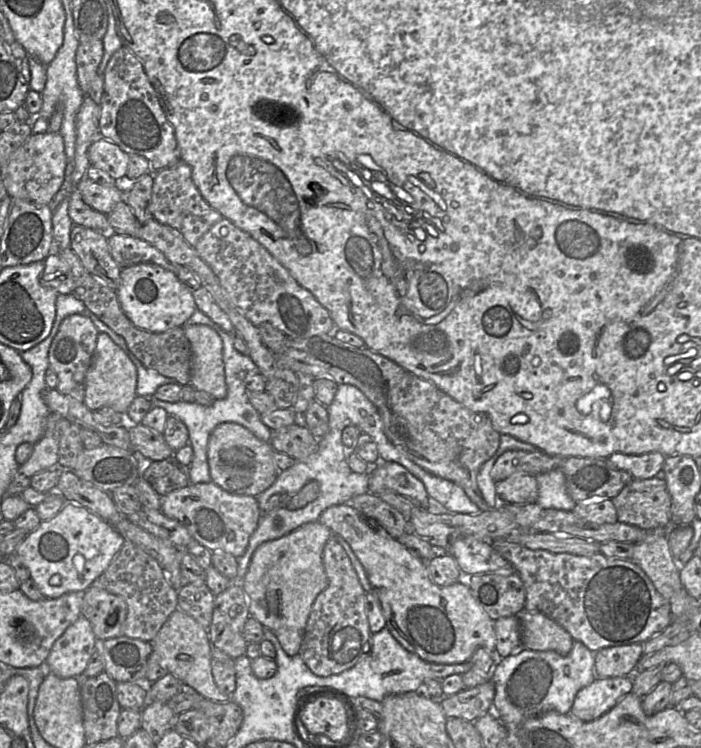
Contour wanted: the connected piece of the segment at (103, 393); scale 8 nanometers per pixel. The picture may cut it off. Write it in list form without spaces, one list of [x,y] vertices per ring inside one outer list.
[[[99,332],[91,364],[85,378],[84,403],[91,411],[110,407],[114,411],[126,414],[137,396],[137,369],[127,354],[103,332]]]

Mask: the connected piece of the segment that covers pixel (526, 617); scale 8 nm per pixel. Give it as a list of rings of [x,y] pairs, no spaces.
[[[523,610],[520,619],[520,647],[534,651],[554,651],[567,655],[574,643],[572,636],[546,615]]]

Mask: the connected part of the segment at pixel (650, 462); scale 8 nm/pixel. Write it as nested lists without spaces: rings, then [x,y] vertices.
[[[649,452],[642,455],[613,453],[607,459],[616,468],[630,473],[634,479],[650,479],[661,475],[665,458],[659,452]]]

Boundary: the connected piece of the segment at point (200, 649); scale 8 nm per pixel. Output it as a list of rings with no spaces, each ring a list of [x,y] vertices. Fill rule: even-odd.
[[[177,608],[150,643],[153,652],[160,656],[161,666],[169,674],[209,700],[225,703],[231,699],[230,696],[220,692],[215,684],[211,668],[211,642],[208,631],[193,617]]]

